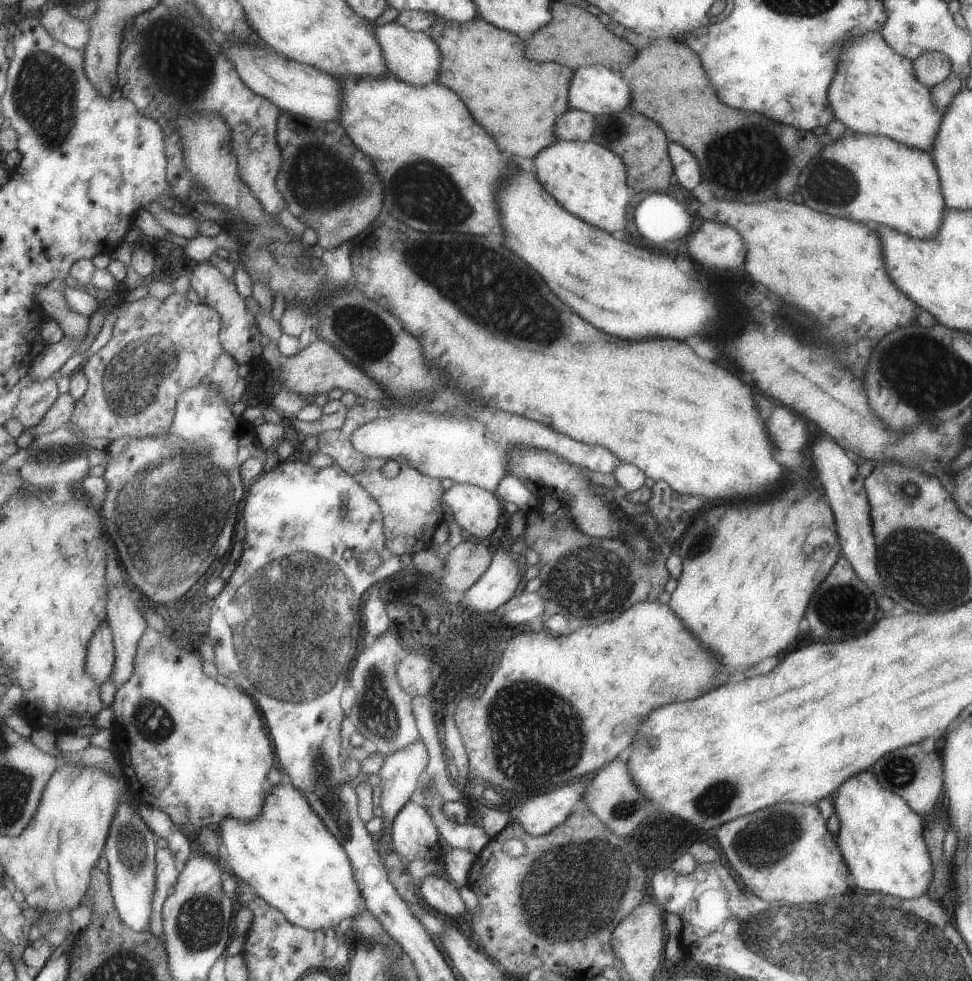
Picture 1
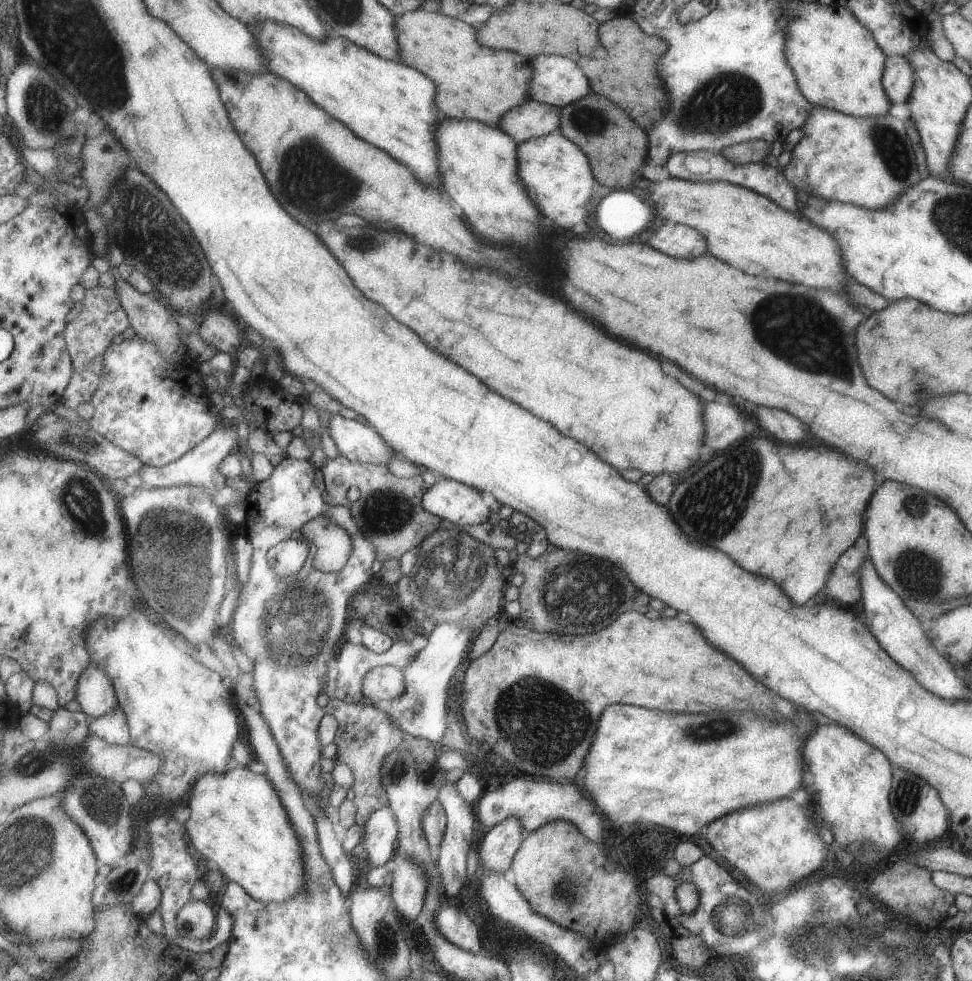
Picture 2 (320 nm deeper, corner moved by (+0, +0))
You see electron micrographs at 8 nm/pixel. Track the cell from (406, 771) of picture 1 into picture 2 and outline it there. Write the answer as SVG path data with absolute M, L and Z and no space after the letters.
M391 807L378 808L364 826L364 848L370 868L393 864L399 848L400 826Z

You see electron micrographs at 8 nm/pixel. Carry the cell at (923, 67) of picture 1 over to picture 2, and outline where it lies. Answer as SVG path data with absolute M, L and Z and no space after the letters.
M885 57L881 73L881 86L890 105L906 102L911 92L913 73L905 57Z

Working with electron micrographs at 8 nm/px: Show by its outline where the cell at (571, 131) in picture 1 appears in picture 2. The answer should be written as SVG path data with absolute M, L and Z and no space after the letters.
M529 99L513 107L500 118L499 128L510 134L519 144L559 130L562 110L550 104Z

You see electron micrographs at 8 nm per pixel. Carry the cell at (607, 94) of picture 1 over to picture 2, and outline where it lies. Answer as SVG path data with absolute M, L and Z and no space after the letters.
M537 55L531 62L531 99L563 109L591 92L589 76L573 57Z

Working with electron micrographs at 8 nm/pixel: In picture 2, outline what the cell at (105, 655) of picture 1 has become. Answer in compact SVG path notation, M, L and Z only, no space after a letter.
M91 665L80 678L76 701L91 720L99 719L118 707L118 696L110 676Z

